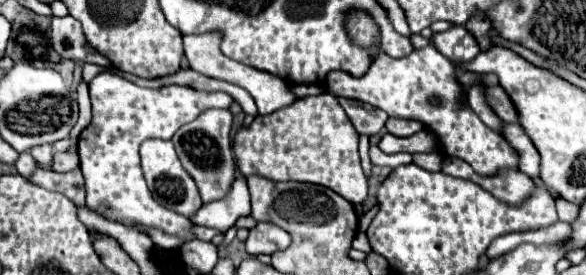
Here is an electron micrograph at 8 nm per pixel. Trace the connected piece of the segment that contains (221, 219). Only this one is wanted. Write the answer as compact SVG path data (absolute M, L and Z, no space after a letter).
M238 177L232 183L232 191L222 201L212 201L202 205L192 217L192 223L202 227L212 227L218 231L228 231L238 217L250 215L250 193L244 177Z

